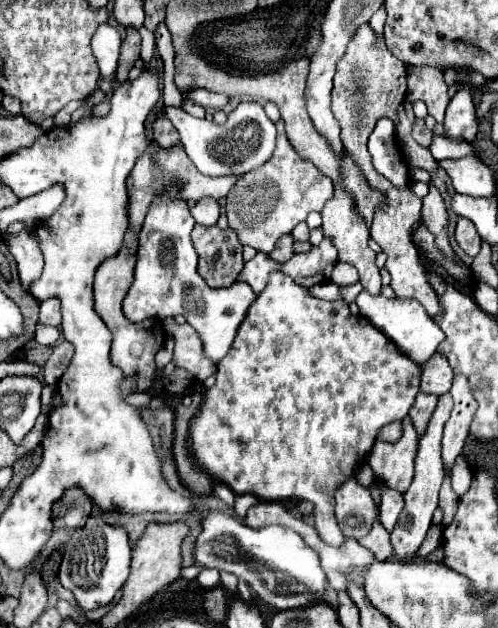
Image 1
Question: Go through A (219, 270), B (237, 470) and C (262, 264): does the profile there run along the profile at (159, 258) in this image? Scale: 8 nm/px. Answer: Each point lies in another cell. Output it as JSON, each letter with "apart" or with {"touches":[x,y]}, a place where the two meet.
{"A":{"touches":[197,264]},"B":{"touches":[237,329]},"C":{"touches":[249,285]}}

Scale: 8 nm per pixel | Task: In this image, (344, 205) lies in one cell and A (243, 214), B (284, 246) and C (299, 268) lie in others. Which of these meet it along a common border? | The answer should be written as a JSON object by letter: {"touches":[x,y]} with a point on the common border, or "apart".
{"A":{"touches":[328,199]},"B":"apart","C":{"touches":[334,246]}}

